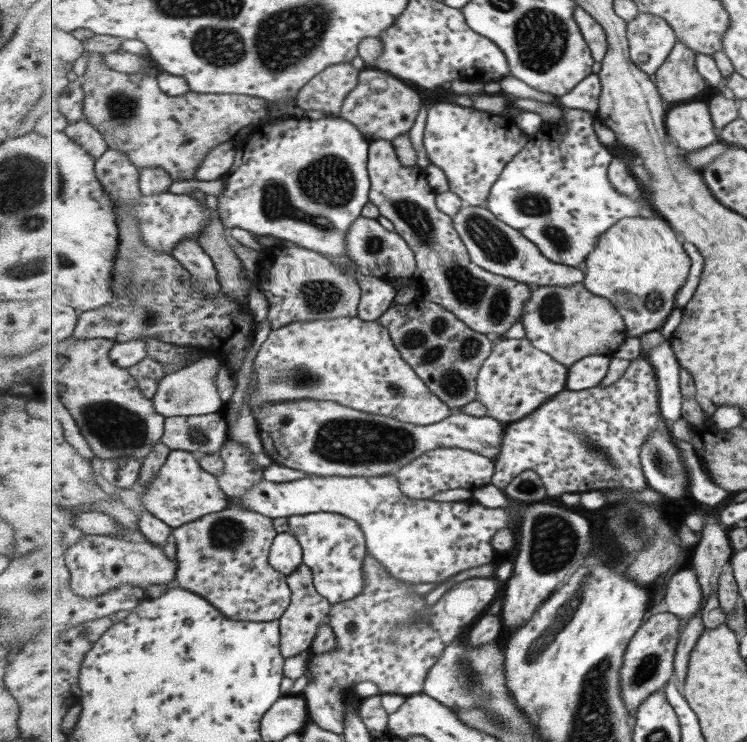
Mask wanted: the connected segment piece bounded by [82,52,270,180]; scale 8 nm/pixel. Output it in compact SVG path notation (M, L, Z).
M89 53L88 64L86 67L86 72L84 77L84 115L86 120L89 121L101 134L105 137L108 142L108 146L113 150L119 150L125 153L129 160L133 164L136 164L141 168L164 168L171 176L173 180L193 180L199 166L204 163L204 160L208 158L208 154L212 152L214 148L220 146L220 144L227 143L230 141L235 141L238 138L239 132L242 128L249 126L250 124L261 124L261 120L270 114L270 107L268 102L264 98L257 98L256 96L243 95L239 93L233 94L222 94L222 95L212 95L212 94L201 94L198 92L188 92L183 96L169 96L166 92L161 90L159 86L159 81L157 77L151 76L149 74L133 73L125 74L124 72L119 72L109 68L105 63L105 56L101 53Z

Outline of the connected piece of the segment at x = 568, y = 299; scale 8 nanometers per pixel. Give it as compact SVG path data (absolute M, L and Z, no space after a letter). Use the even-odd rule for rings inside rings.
M584 283L534 287L532 298L526 302L521 322L533 345L569 367L588 356L615 356L629 337L624 316L616 305L608 298L591 292Z

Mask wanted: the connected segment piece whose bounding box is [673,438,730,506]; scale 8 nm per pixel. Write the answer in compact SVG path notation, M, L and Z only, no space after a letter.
M673 438L676 445L682 450L681 456L685 460L685 468L690 474L690 497L703 506L715 506L723 502L730 492L715 484L709 475L705 474L701 464L701 458L697 454L696 446L693 442L685 442Z

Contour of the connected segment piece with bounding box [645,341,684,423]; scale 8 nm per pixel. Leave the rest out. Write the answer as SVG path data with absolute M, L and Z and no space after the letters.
M671 341L659 343L645 352L656 369L660 385L660 408L664 420L671 423L682 418L682 366L677 358L677 349Z

